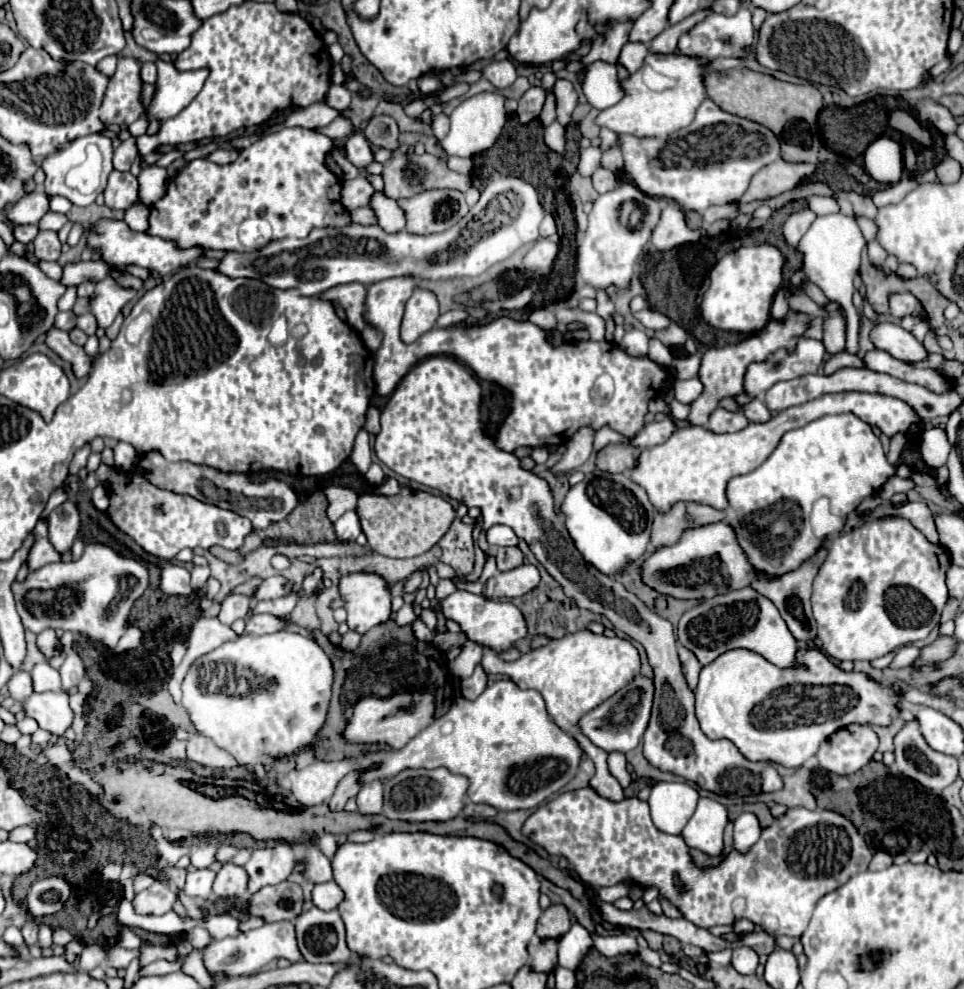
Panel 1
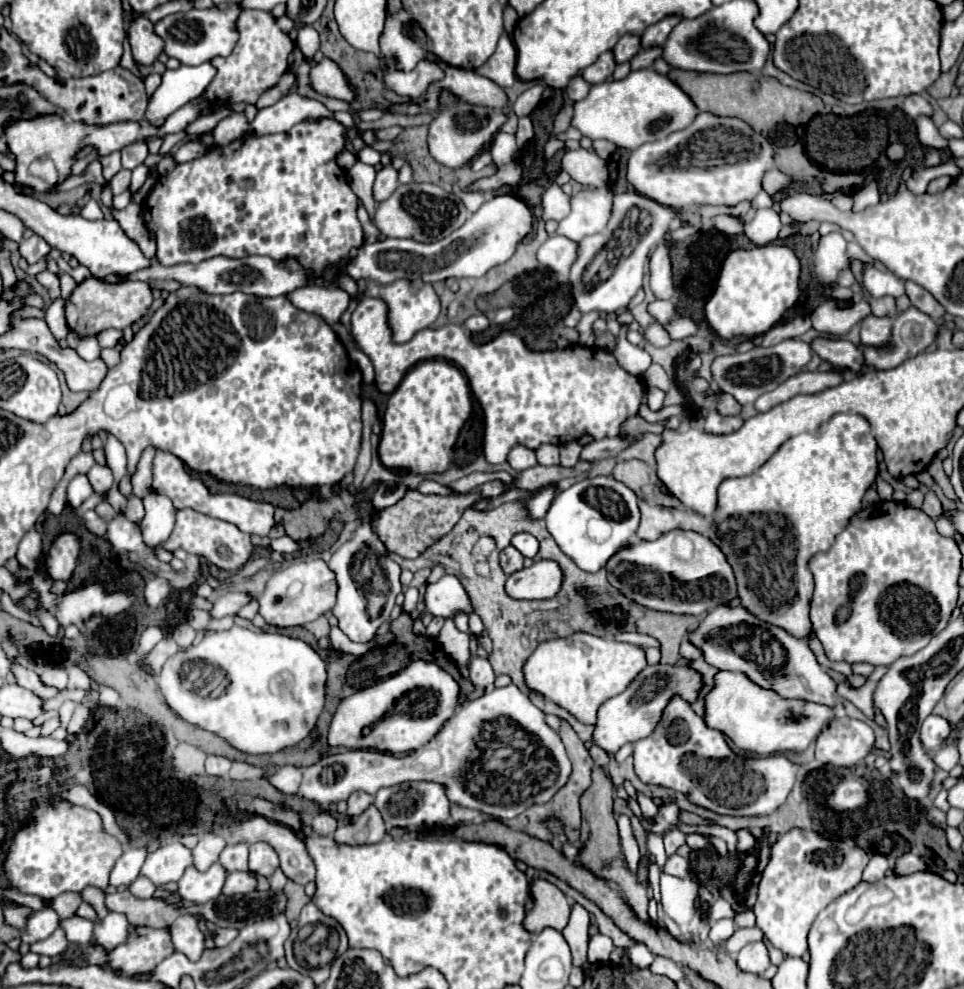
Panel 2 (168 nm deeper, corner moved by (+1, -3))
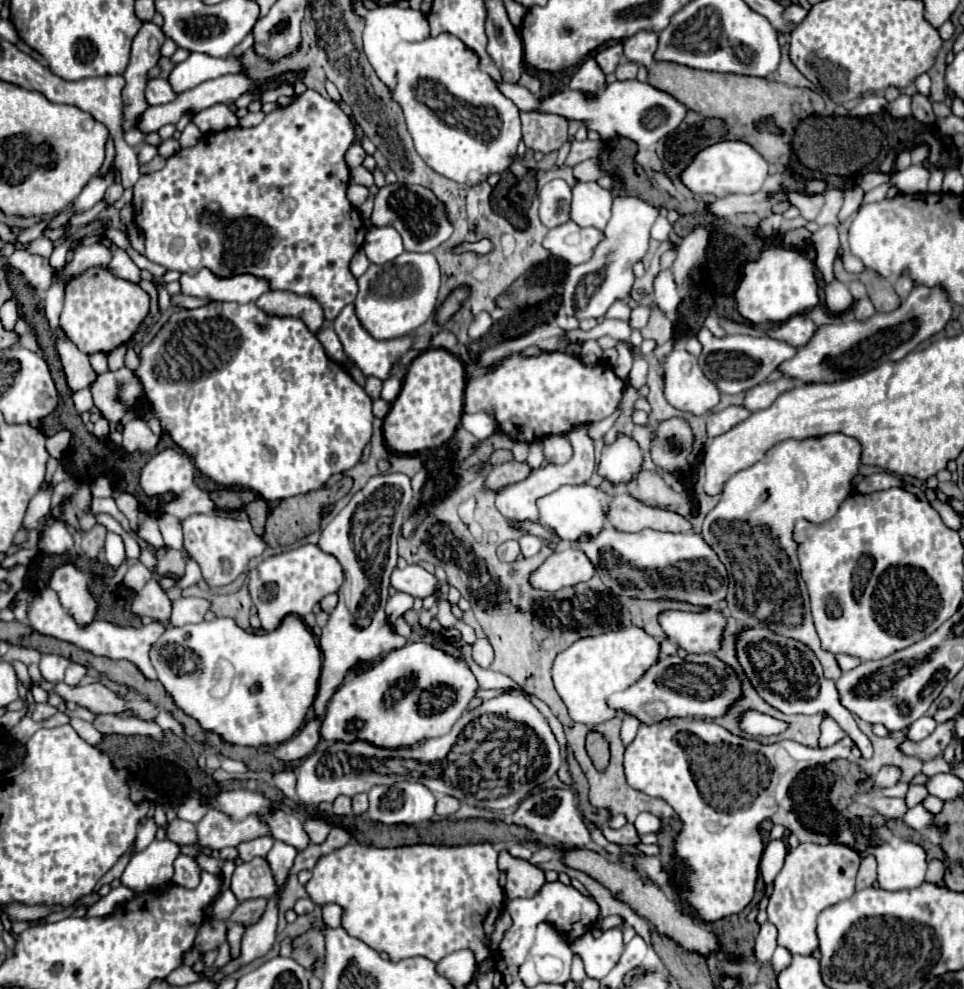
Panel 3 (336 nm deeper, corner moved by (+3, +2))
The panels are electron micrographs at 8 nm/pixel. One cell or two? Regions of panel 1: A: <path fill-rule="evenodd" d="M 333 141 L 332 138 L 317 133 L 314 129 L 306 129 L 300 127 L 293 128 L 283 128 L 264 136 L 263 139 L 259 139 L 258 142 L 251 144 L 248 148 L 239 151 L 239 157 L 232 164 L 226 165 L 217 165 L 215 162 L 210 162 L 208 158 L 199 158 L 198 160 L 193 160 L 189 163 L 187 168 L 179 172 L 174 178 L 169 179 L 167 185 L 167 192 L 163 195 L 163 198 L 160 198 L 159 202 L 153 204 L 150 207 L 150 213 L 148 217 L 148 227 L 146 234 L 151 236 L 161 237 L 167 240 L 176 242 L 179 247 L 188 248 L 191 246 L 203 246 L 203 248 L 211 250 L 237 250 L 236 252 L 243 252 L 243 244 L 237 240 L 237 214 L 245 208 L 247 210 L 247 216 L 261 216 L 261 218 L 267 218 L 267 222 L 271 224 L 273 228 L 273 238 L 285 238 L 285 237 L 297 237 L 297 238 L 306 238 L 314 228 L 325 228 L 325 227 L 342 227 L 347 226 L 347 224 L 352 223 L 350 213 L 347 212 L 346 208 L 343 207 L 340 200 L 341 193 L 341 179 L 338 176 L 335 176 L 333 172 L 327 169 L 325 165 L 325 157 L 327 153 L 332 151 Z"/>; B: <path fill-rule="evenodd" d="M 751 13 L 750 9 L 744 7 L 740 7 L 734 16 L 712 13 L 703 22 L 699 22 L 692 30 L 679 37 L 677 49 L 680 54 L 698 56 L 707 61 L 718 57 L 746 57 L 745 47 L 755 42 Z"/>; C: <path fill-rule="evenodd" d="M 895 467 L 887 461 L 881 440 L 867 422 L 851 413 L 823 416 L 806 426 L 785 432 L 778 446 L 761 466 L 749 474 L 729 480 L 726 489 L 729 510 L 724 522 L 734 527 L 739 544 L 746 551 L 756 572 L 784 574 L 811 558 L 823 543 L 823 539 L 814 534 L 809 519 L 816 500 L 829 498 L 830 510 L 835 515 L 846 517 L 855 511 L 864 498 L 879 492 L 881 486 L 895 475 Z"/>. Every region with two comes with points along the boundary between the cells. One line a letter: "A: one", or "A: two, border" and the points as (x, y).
A: one
B: one
C: one

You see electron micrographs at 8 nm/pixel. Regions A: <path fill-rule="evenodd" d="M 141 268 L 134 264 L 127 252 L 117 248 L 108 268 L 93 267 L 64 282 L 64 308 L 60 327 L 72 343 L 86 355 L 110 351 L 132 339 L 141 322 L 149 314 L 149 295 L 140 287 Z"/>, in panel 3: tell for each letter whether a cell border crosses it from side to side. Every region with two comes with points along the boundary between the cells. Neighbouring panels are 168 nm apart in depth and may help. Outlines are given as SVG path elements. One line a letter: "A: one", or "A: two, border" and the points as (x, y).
A: two, border (108, 268), (116, 277), (138, 284)

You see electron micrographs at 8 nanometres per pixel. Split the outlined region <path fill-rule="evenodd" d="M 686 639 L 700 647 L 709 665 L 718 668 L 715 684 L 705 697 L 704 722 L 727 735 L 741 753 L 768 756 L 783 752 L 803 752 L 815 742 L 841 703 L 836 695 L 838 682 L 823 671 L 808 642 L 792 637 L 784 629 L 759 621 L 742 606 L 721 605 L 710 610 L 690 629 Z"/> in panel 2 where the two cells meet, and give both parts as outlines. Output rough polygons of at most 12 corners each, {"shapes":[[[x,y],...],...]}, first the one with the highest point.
{"shapes":[[[740,605],[686,639],[709,665],[782,699],[835,709],[839,683],[807,641]],[[719,670],[708,727],[741,753],[803,752],[836,713]]]}

